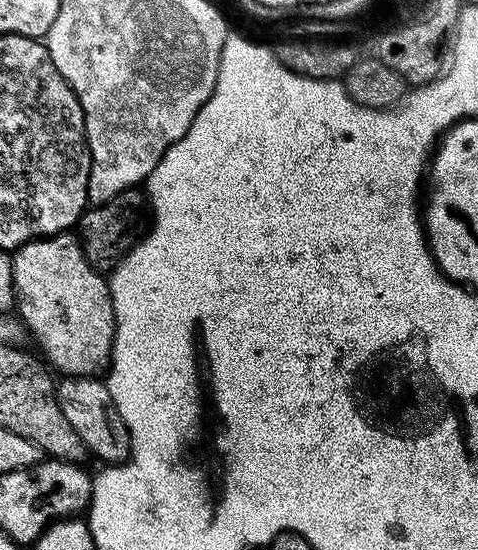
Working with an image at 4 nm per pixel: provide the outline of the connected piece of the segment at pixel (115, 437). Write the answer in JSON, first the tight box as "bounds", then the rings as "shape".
{"bounds":[55,375,131,465],"shape":[[[72,375],[58,380],[55,396],[61,405],[61,413],[65,413],[65,421],[73,425],[77,437],[85,441],[88,452],[95,455],[107,465],[118,465],[131,454],[131,438],[129,429],[117,413],[113,405],[113,397],[109,393],[106,382],[102,378],[90,375]]]}

